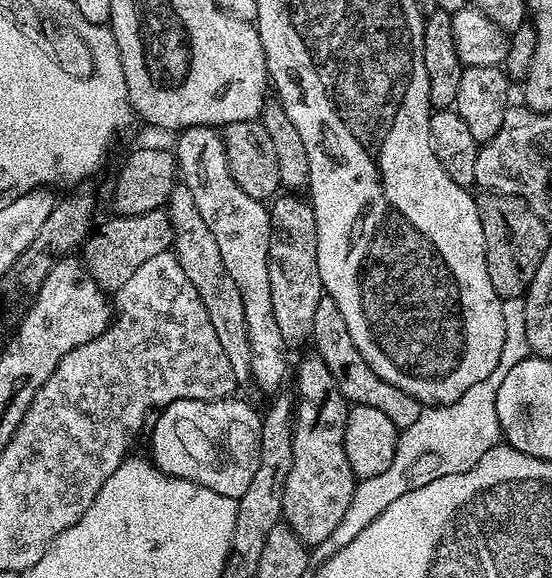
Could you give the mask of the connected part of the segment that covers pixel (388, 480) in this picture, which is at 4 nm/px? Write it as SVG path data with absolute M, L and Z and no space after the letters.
M523 298L503 299L502 324L506 324L506 336L502 344L502 356L498 360L498 368L494 368L494 372L490 372L490 376L486 376L486 380L478 380L478 384L466 388L466 392L462 392L462 396L458 396L456 402L445 406L423 407L418 420L414 420L414 424L410 424L410 428L399 431L394 460L390 464L390 468L386 468L386 472L381 472L373 478L357 481L354 488L354 500L350 504L350 508L346 508L346 516L342 516L342 524L338 524L338 528L334 528L334 532L330 532L330 536L326 540L322 540L314 547L317 559L323 560L334 556L334 552L338 552L346 544L350 544L350 540L354 540L354 536L358 536L358 532L362 532L362 528L366 528L366 524L370 524L379 514L386 512L386 508L390 504L394 504L394 500L398 500L398 496L406 496L406 492L410 492L414 488L422 488L442 476L454 476L466 472L470 468L474 468L474 464L478 464L478 460L482 460L482 456L486 456L486 452L490 452L490 448L501 445L502 435L496 407L498 388L502 384L502 380L506 380L506 372L510 372L510 368L514 368L514 364L518 364L530 354L526 344L526 316L524 315Z

